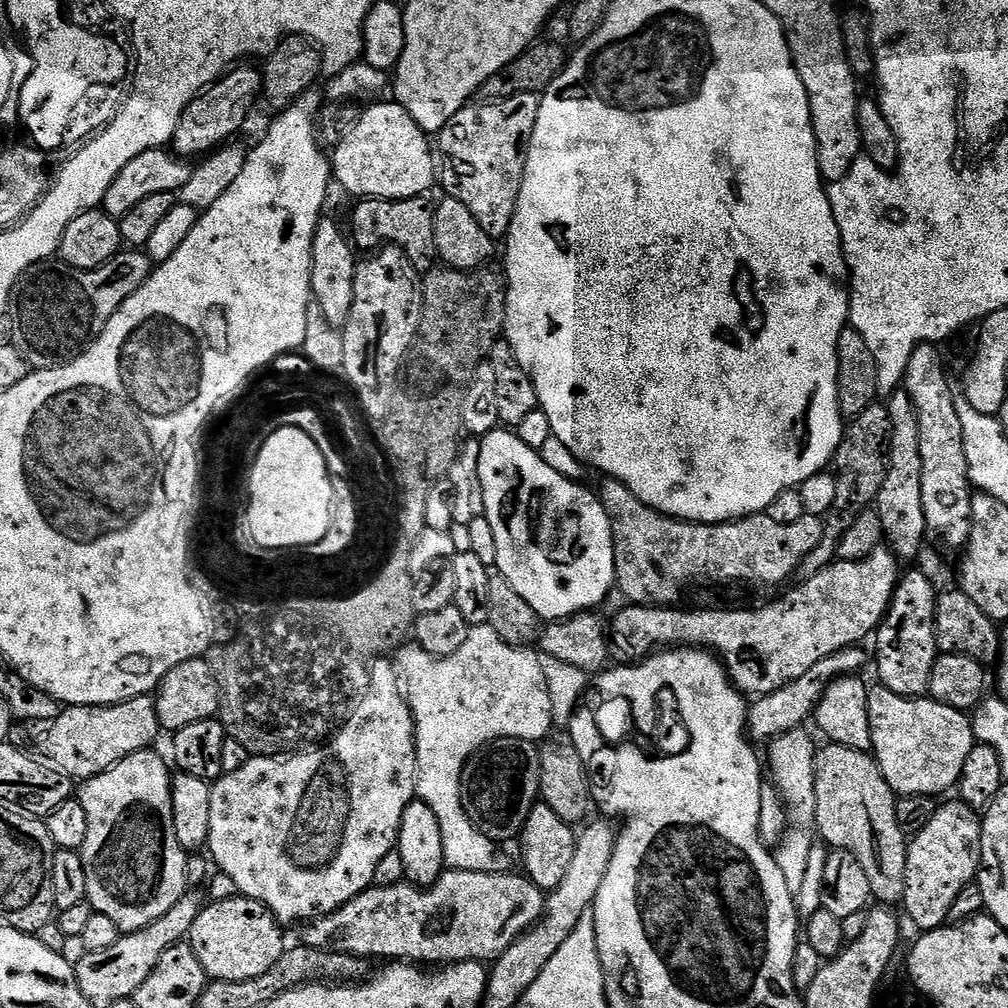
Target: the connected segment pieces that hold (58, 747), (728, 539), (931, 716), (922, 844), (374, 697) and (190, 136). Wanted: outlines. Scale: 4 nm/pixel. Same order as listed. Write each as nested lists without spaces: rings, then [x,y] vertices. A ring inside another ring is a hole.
[[[146,695],[123,700],[121,704],[65,707],[49,727],[52,729],[48,732],[47,763],[65,776],[72,777],[73,781],[83,782],[110,770],[130,754],[151,749],[155,745],[152,743],[162,736],[155,704],[155,699]]]
[[[611,478],[603,481],[605,484],[598,488],[598,495],[602,506],[606,510],[606,514],[610,518],[610,526],[612,527],[612,541],[614,542],[614,562],[616,563],[616,579],[615,587],[620,588],[620,592],[625,596],[628,604],[647,605],[651,602],[656,606],[672,606],[677,603],[676,600],[680,596],[683,588],[688,588],[691,584],[784,584],[793,575],[797,575],[801,562],[808,557],[814,549],[819,546],[824,537],[825,521],[818,516],[804,515],[798,518],[798,522],[774,522],[774,518],[770,518],[766,514],[757,514],[755,516],[743,516],[741,520],[727,520],[724,524],[696,524],[692,520],[673,520],[670,516],[663,516],[661,512],[656,512],[652,508],[648,508],[640,501],[626,485]]]
[[[881,684],[873,685],[868,692],[867,710],[870,713],[871,742],[874,759],[892,792],[899,797],[931,796],[952,789],[959,783],[962,769],[976,743],[972,721],[965,712],[927,697],[909,698],[894,694]]]
[[[953,798],[949,804],[941,803],[923,830],[911,837],[902,907],[920,927],[921,933],[945,927],[949,923],[948,911],[954,906],[954,898],[977,879],[983,829],[981,813],[963,800]]]
[[[377,658],[370,665],[372,674],[372,683],[368,686],[368,692],[362,698],[362,702],[352,711],[352,716],[345,724],[342,725],[339,732],[331,737],[323,746],[317,747],[315,750],[304,750],[299,754],[289,755],[287,758],[277,758],[274,756],[254,756],[248,759],[246,766],[242,766],[242,770],[234,770],[226,772],[219,780],[211,785],[212,793],[210,794],[210,834],[206,845],[207,851],[212,851],[210,860],[219,871],[225,872],[234,880],[234,885],[237,886],[239,895],[249,896],[251,900],[256,900],[260,904],[264,904],[272,912],[273,916],[280,921],[281,925],[289,926],[288,924],[299,925],[301,922],[311,922],[317,920],[320,916],[330,914],[334,910],[338,910],[345,904],[346,901],[354,899],[360,892],[365,892],[367,888],[375,885],[374,874],[382,858],[386,854],[390,854],[396,847],[396,840],[400,837],[400,827],[402,826],[402,814],[406,814],[406,806],[410,806],[412,800],[417,799],[416,794],[416,724],[412,721],[412,712],[408,709],[408,701],[405,693],[402,691],[401,685],[398,683],[398,673],[395,663],[388,658]]]
[[[236,66],[225,72],[215,84],[209,84],[194,102],[190,102],[190,106],[186,106],[178,122],[178,130],[174,130],[172,135],[170,148],[175,155],[181,158],[204,158],[227,145],[235,137],[232,135],[247,122],[252,103],[261,99],[264,77],[259,67],[244,67]]]

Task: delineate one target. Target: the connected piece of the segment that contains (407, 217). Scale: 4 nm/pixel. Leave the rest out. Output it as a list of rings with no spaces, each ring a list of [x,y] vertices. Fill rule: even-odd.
[[[424,198],[414,200],[365,200],[352,212],[350,236],[360,250],[375,250],[385,246],[401,248],[417,273],[434,268],[438,257],[434,246],[434,208]]]

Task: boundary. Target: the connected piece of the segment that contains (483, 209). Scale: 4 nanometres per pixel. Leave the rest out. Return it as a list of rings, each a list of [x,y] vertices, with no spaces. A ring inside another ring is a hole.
[[[527,92],[505,100],[479,103],[458,110],[458,114],[454,114],[438,134],[439,155],[452,159],[445,164],[443,161],[438,172],[438,184],[451,199],[462,202],[462,206],[470,210],[474,222],[478,222],[486,234],[504,238],[510,230],[518,194],[522,190],[526,145],[532,139],[538,122],[540,96]]]

